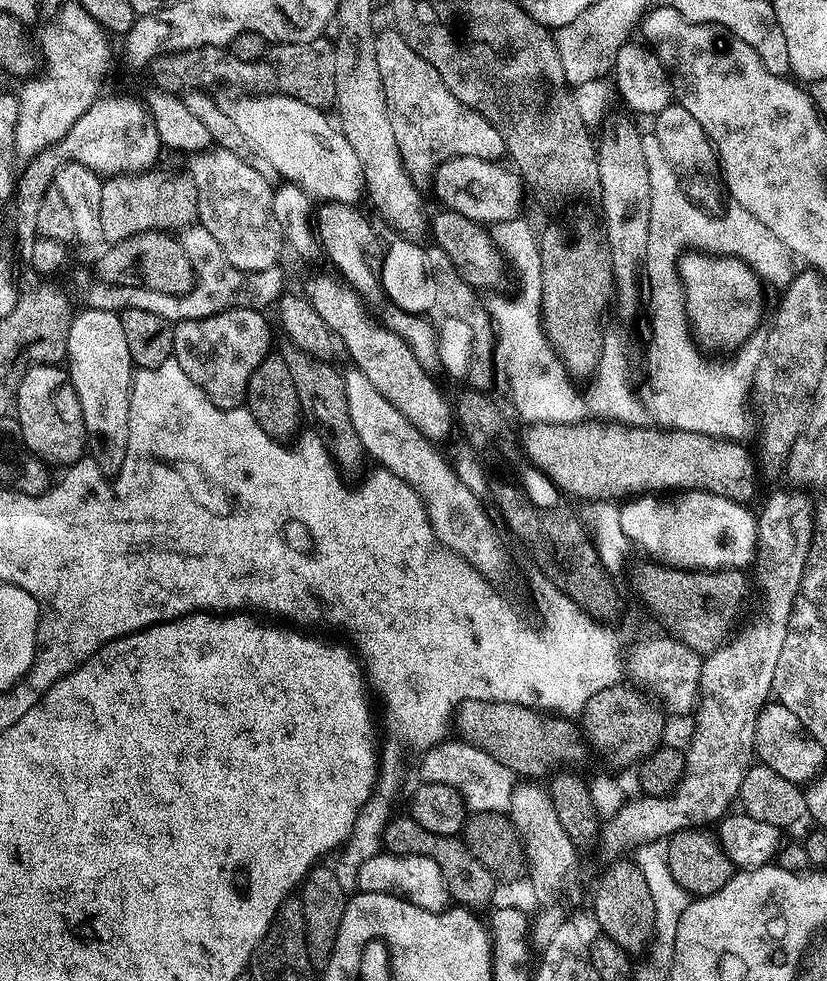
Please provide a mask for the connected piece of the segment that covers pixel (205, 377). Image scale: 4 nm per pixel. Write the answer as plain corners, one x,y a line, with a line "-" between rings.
231,308
212,317
177,323
172,330
172,355
186,374
210,398
215,408
238,408
248,395
250,374
270,354
272,332
263,311

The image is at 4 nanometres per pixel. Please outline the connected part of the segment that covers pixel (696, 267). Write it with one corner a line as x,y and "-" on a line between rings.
686,254
679,262
689,323
697,337
712,344
740,344
760,322
762,282
742,260
705,254

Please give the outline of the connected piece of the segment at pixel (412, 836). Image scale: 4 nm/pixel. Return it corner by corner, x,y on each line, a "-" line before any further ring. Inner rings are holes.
396,814
384,827
382,848
390,855
421,855
434,862
442,876
447,895
457,905
469,910
480,910
483,904
493,903
491,902
492,891
498,888
497,881
493,880
490,870
486,870
486,866
482,866
482,862
478,862
478,858
470,854
470,850
459,835
434,834
433,831
420,826
411,814
404,814
404,816

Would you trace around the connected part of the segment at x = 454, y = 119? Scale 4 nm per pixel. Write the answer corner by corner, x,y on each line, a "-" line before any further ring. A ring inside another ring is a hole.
394,30
377,33
375,52
384,97
388,102
390,126
397,139
403,166
413,180
420,182
423,176
431,177
439,165
448,159
476,156
476,144
468,144
468,136
472,136
476,128
484,128
489,117
458,102
439,74
433,71
430,62
414,54

